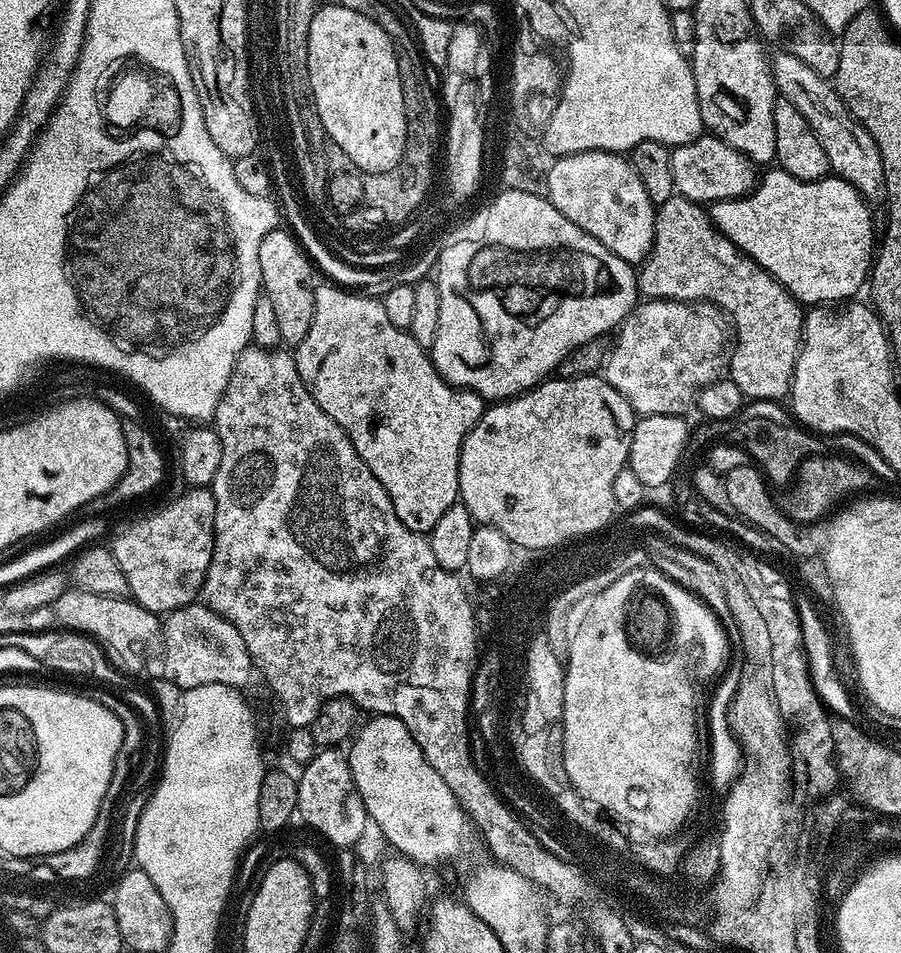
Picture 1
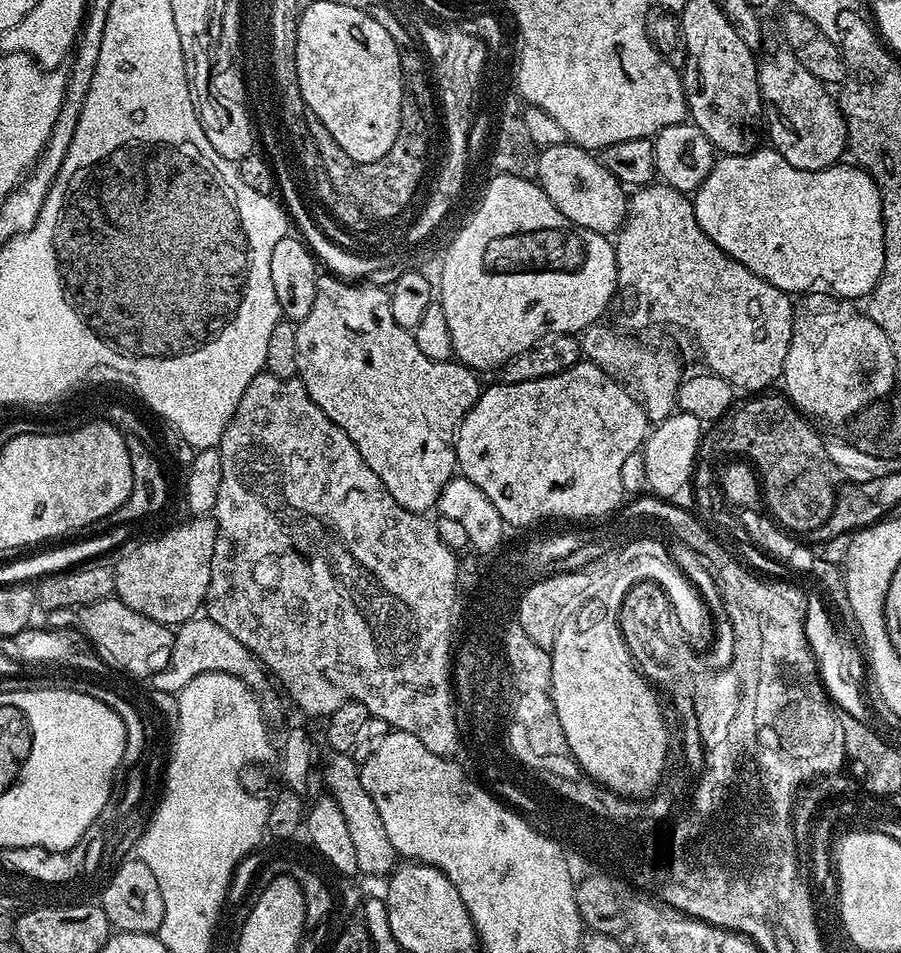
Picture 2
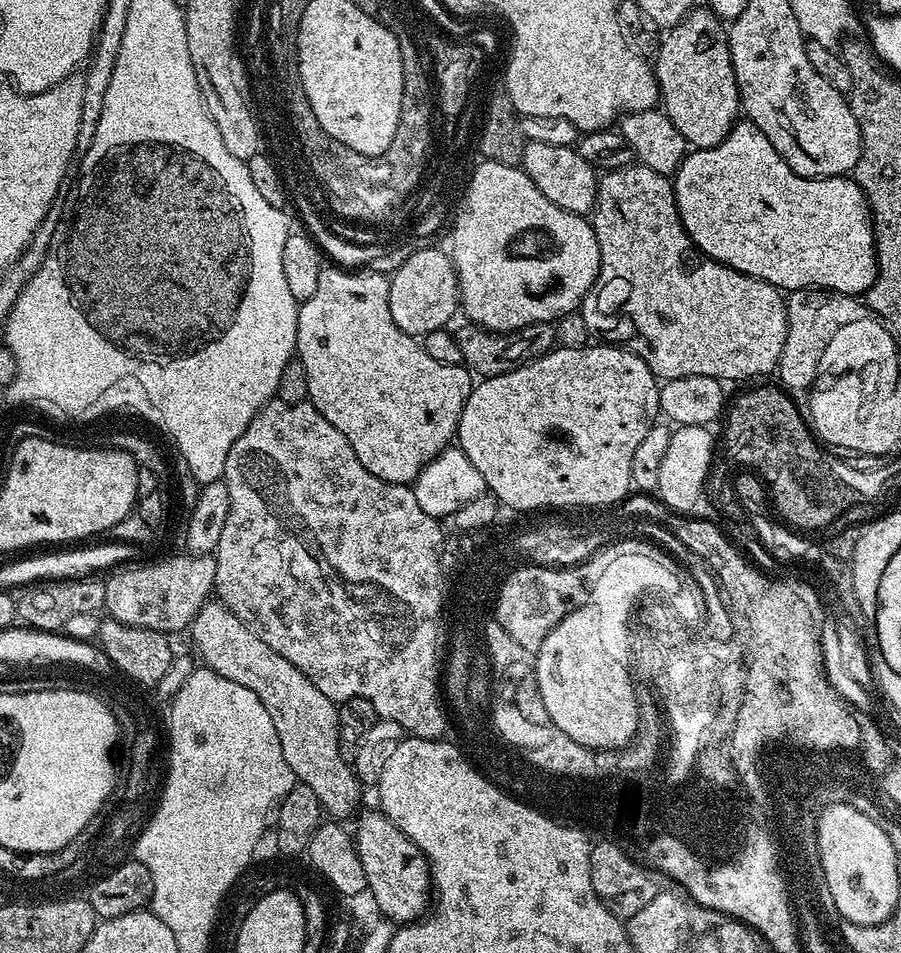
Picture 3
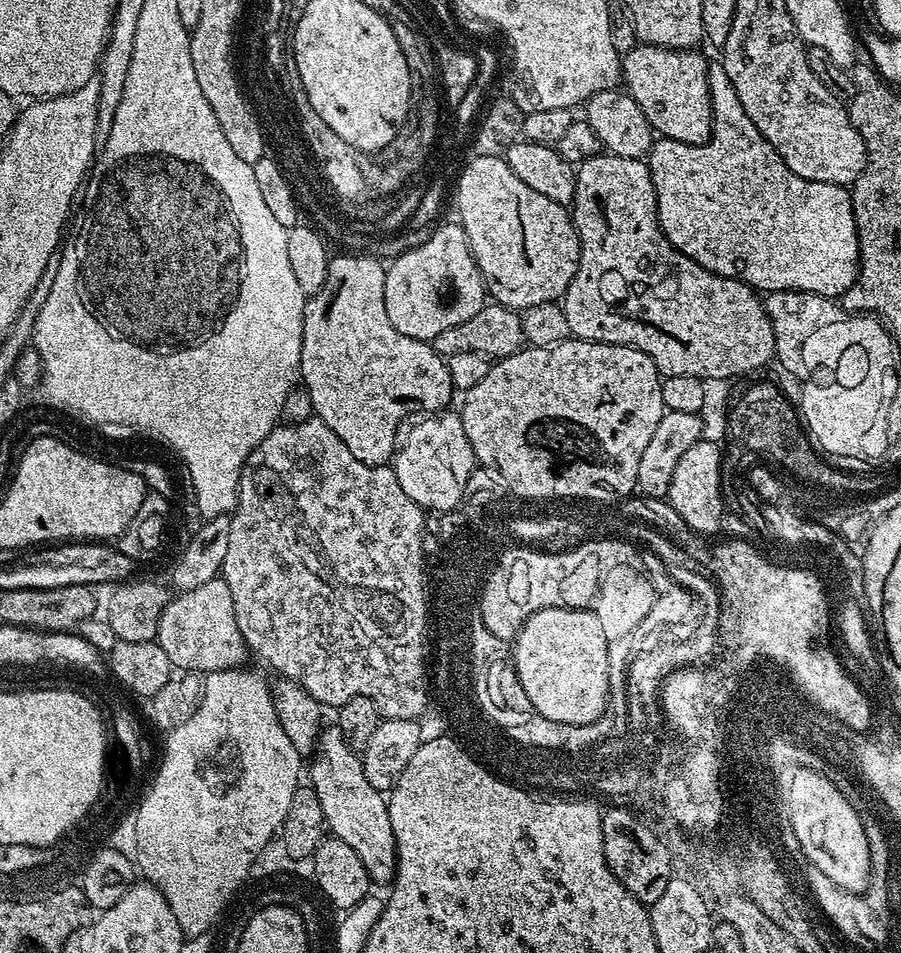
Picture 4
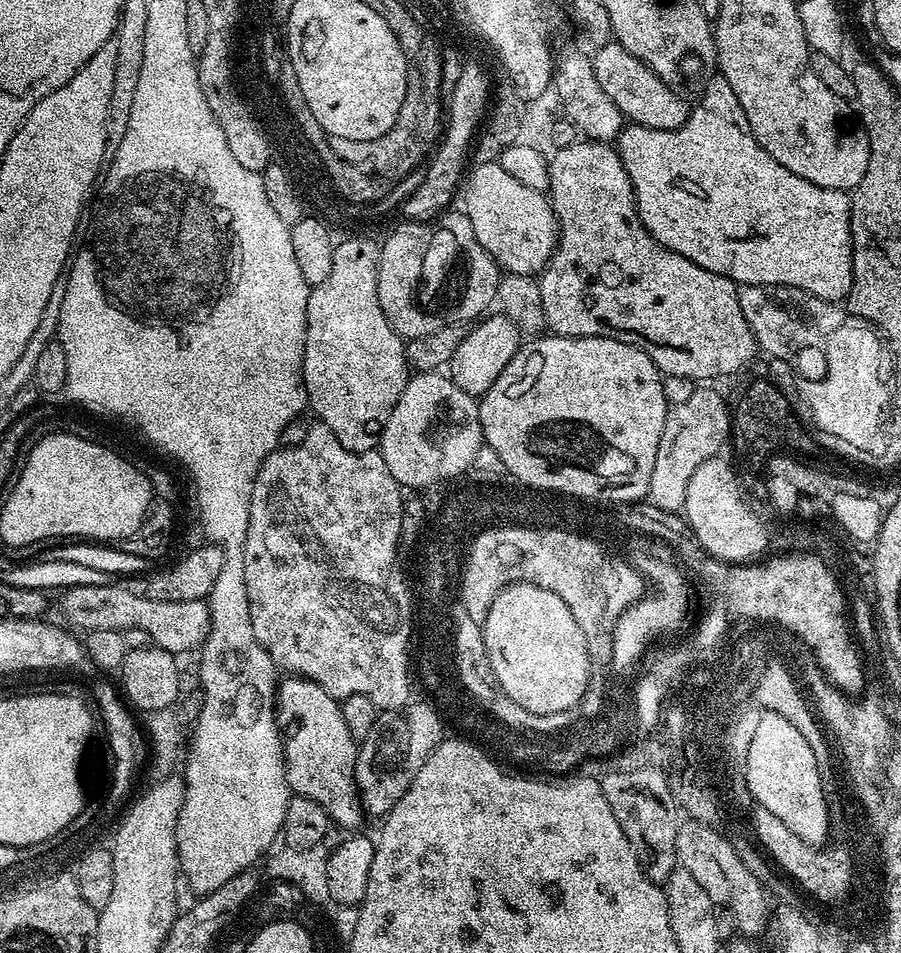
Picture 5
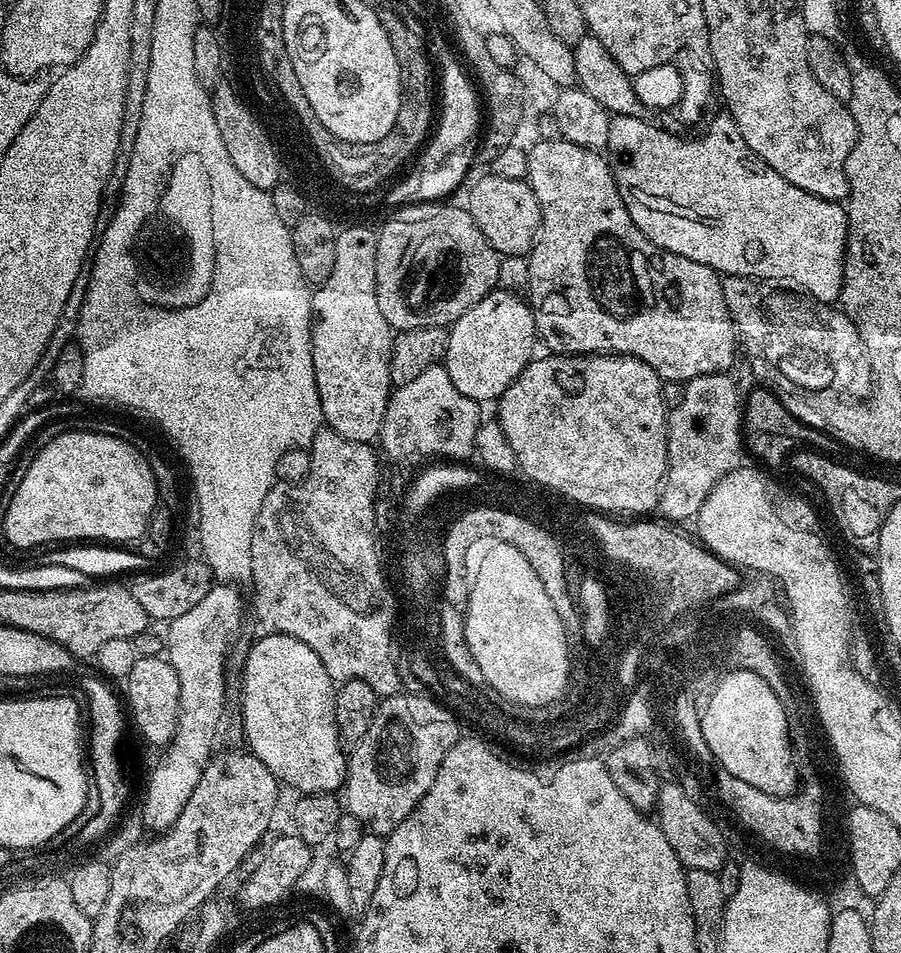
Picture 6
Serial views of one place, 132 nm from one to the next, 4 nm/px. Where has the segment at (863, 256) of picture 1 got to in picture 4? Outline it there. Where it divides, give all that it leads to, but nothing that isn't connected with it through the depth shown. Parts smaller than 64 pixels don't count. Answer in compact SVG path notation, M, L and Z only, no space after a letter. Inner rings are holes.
M723 63L708 66L712 136L704 144L657 139L646 163L654 182L656 217L667 240L695 264L719 276L741 280L757 293L813 292L839 298L860 271L860 243L854 222L852 193L845 185L814 182L794 174L750 122L750 114L738 102L738 90L730 82Z

